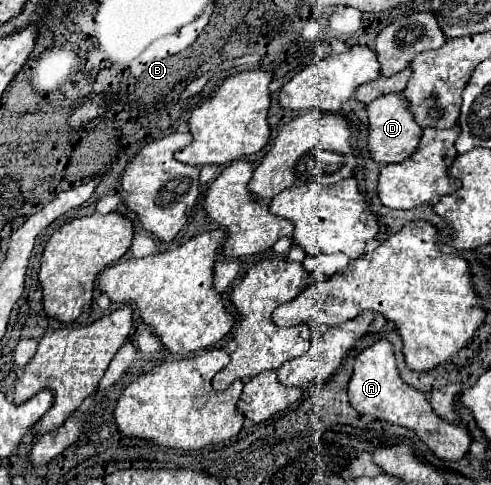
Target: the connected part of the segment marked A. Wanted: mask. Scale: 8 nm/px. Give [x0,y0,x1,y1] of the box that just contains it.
[347,340,471,462]

